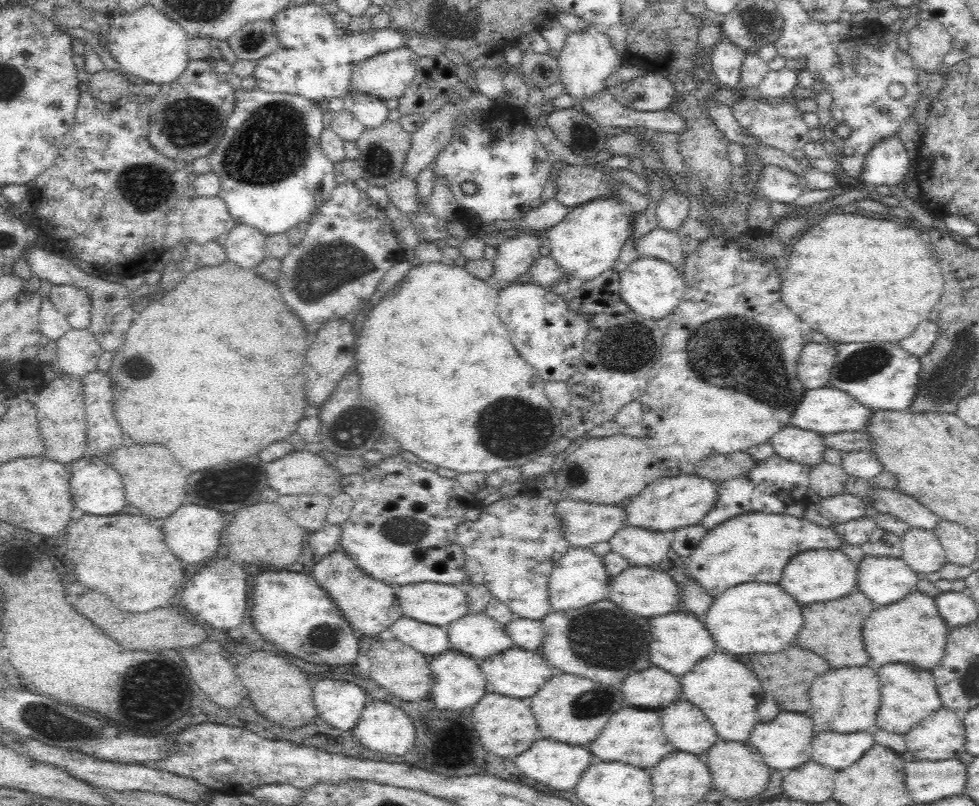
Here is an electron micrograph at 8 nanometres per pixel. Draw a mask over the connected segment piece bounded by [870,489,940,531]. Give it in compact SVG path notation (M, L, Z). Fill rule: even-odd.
M870 490L874 501L873 511L885 513L902 520L910 529L917 528L934 531L939 518L914 498L901 494L896 490Z

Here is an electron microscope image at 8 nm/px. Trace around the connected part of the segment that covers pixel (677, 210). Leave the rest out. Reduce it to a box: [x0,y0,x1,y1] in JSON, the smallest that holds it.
[656,189,690,234]

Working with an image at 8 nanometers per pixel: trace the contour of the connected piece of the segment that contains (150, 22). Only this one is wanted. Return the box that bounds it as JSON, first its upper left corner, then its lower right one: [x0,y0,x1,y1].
[106,3,191,85]

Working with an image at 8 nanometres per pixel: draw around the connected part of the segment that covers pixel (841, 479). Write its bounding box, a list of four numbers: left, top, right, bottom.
[809,461,847,500]

